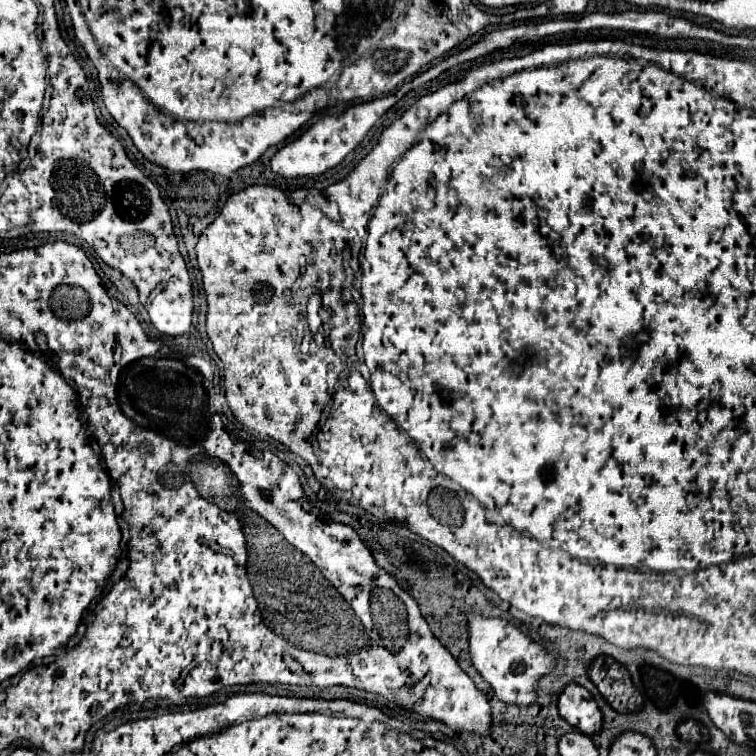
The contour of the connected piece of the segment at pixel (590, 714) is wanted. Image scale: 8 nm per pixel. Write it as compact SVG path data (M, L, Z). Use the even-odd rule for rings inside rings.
M570 682L558 696L558 712L560 716L578 726L584 734L592 736L598 726L602 726L602 714L598 714L598 706L592 694L576 682Z

